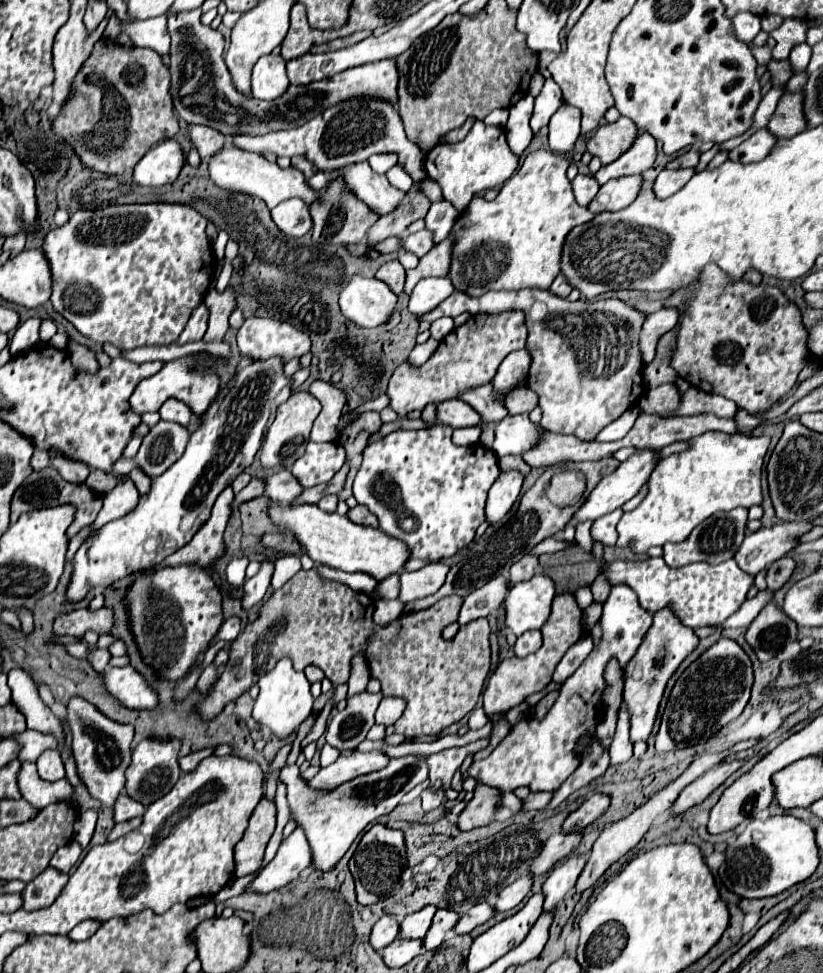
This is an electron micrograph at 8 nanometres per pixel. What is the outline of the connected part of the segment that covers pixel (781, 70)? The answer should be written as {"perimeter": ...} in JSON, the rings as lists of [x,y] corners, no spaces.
{"perimeter":[[[771,60],[769,64],[769,74],[771,74],[771,86],[783,86],[789,78],[791,78],[791,64],[785,60],[785,62],[775,62]]]}

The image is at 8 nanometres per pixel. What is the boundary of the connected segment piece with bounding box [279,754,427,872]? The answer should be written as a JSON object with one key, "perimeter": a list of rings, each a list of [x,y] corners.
{"perimeter":[[[401,756],[387,768],[363,774],[361,778],[353,778],[353,782],[325,790],[325,794],[321,794],[321,790],[309,790],[309,782],[301,778],[299,766],[283,766],[279,778],[287,784],[291,816],[295,824],[305,830],[313,854],[313,868],[327,872],[337,866],[337,862],[349,850],[351,842],[369,822],[377,820],[383,814],[389,814],[399,804],[403,794],[427,780],[427,764],[423,756]]]}

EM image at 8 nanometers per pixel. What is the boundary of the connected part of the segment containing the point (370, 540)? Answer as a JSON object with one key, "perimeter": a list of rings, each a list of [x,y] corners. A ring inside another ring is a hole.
{"perimeter":[[[269,502],[269,518],[273,524],[291,532],[299,540],[303,552],[315,564],[325,564],[329,568],[345,572],[365,572],[371,574],[375,580],[383,580],[389,574],[399,572],[405,560],[409,558],[407,546],[397,538],[391,538],[385,532],[375,530],[371,526],[355,524],[347,516],[339,516],[337,512],[323,512],[317,504],[281,506],[277,502]]]}

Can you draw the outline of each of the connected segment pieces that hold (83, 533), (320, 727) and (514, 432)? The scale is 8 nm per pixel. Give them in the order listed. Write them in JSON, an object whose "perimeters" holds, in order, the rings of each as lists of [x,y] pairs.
{"perimeters":[[[[92,524],[84,527],[78,532],[77,535],[75,535],[73,538],[70,539],[68,544],[67,554],[66,554],[66,560],[69,560],[69,561],[73,560],[75,552],[78,550],[78,548],[81,546],[81,544],[84,542],[84,540],[88,536],[91,530],[91,526]]],[[[331,698],[328,703],[324,706],[322,711],[319,713],[319,717],[317,718],[311,732],[305,737],[303,742],[301,742],[301,748],[303,749],[309,743],[313,741],[317,741],[321,735],[324,733],[324,729],[326,731],[327,728],[327,719],[330,715],[332,708],[334,707],[333,699]]],[[[529,414],[505,416],[495,426],[493,452],[497,456],[523,456],[541,440],[541,426],[529,420]]]]}

